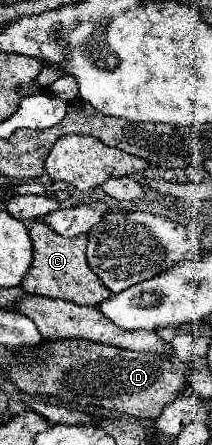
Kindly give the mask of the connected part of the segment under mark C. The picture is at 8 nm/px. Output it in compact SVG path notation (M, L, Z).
M34 220L30 226L30 238L34 244L34 262L22 280L22 288L28 294L70 300L70 302L86 304L86 306L100 304L102 300L110 296L110 290L106 290L102 282L98 280L98 276L88 268L88 262L86 262L88 236L86 234L66 238L54 232L44 220Z

